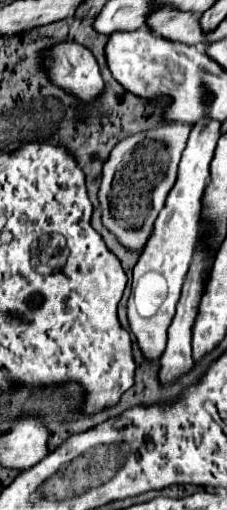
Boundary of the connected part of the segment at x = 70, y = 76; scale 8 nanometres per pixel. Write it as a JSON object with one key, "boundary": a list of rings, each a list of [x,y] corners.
{"boundary":[[[59,43],[45,55],[49,77],[55,85],[91,101],[103,91],[103,79],[93,53],[77,43]]]}

